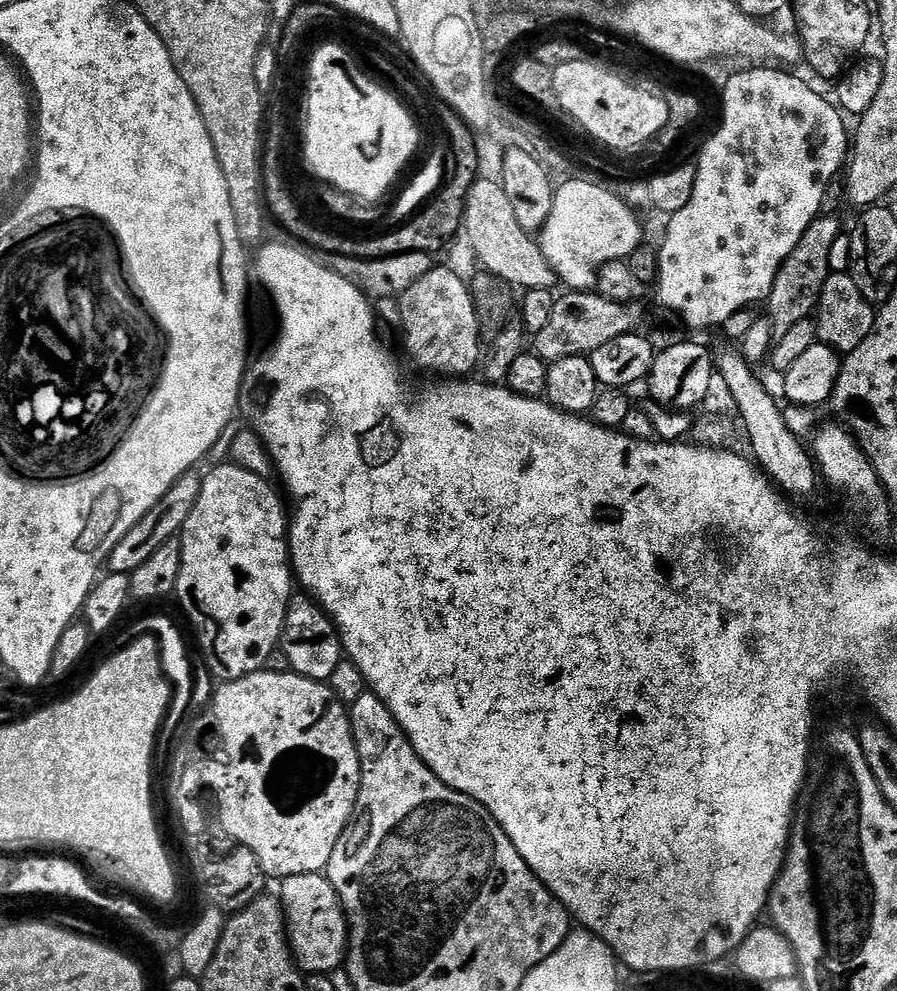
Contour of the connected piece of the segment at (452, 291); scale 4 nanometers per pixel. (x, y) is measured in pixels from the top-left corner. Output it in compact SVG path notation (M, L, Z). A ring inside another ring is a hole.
M434 266L426 274L422 274L422 278L418 278L418 282L414 282L414 286L410 286L410 290L406 290L398 298L401 308L401 322L399 324L399 331L404 331L404 352L421 368L424 372L436 372L432 374L439 374L444 378L464 378L469 374L475 373L480 363L480 354L482 351L482 341L480 338L480 331L478 330L478 314L474 310L474 302L472 301L472 290L469 281L458 278L457 275L452 274L445 266Z

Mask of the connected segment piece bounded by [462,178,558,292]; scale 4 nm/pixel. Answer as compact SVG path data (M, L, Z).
M478 178L472 184L467 194L462 232L476 254L477 263L485 271L502 278L513 289L551 291L557 287L556 272L546 262L539 243L518 224L499 182Z

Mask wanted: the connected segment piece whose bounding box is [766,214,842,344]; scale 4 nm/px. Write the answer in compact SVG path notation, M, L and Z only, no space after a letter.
M821 215L798 238L798 246L790 250L786 262L778 270L774 278L774 286L770 290L766 301L766 319L772 324L772 343L782 342L782 337L789 332L798 322L809 319L815 313L820 304L822 286L830 274L828 259L830 258L830 246L834 246L836 239L842 234L840 224L832 216Z

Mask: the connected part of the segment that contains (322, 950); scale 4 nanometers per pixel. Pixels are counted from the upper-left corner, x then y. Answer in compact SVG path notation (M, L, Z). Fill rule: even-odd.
M318 872L298 874L279 881L278 887L278 899L284 907L288 943L297 965L308 974L331 974L337 971L345 963L348 950L348 915L344 913L342 902L327 875Z

